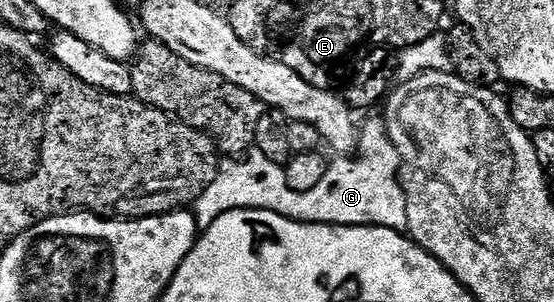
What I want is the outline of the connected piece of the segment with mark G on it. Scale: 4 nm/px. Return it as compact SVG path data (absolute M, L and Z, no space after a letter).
M373 118L360 127L357 135L357 149L352 156L341 156L330 161L327 176L311 192L295 192L287 184L284 166L267 160L267 156L253 152L240 160L229 160L220 167L211 184L195 203L197 229L203 232L229 210L266 210L279 216L287 216L296 222L314 222L324 226L382 226L388 230L407 231L407 200L401 187L401 157L389 135L384 121Z

